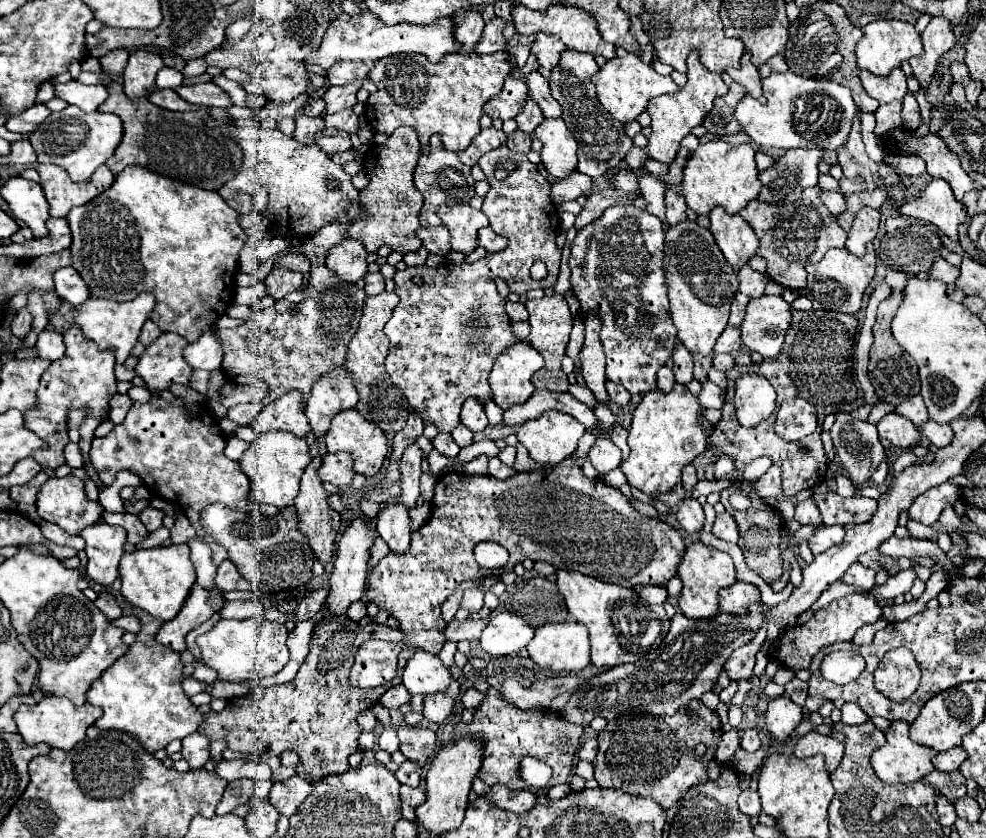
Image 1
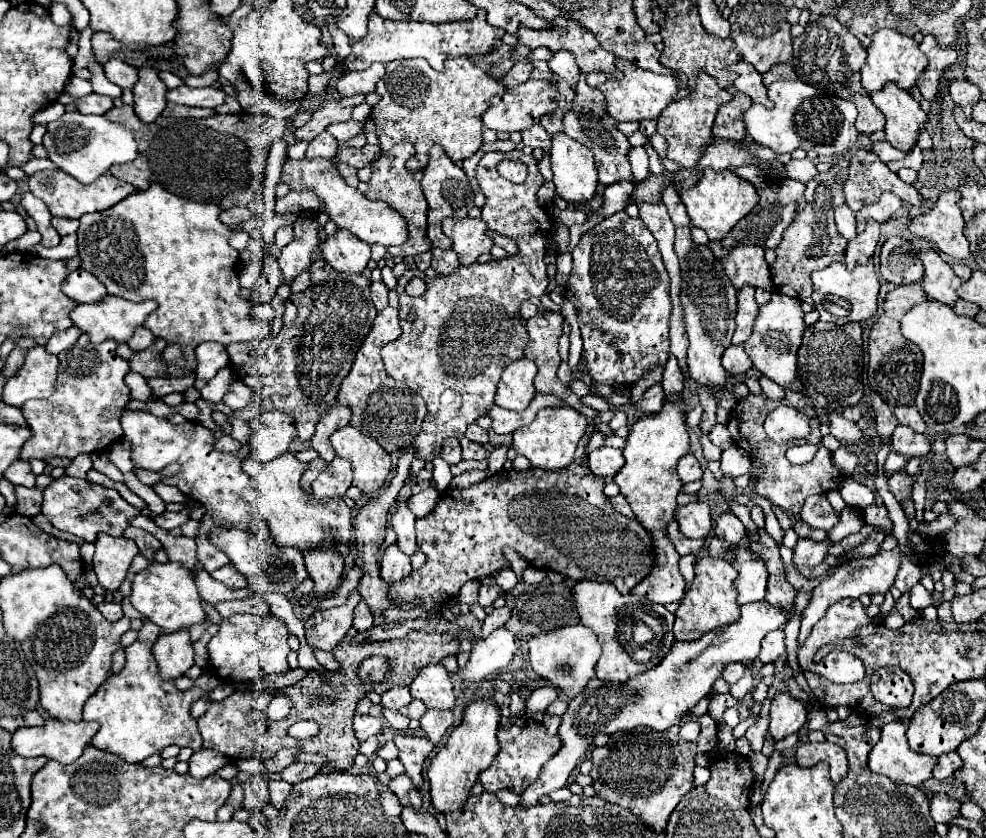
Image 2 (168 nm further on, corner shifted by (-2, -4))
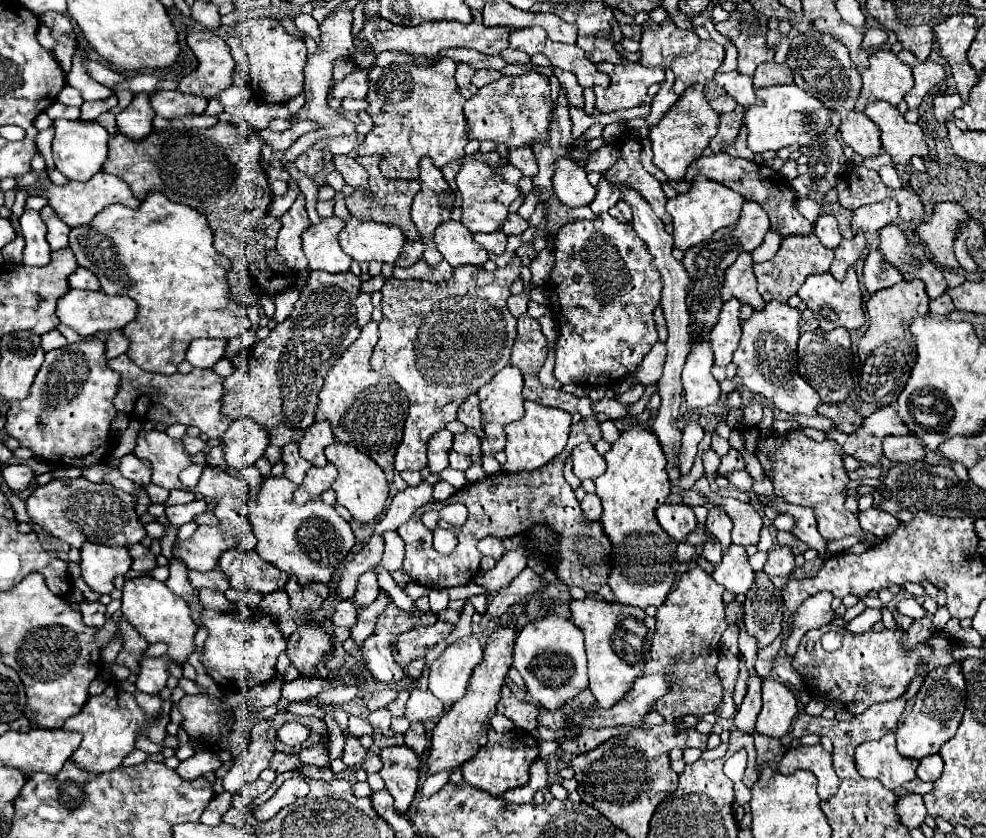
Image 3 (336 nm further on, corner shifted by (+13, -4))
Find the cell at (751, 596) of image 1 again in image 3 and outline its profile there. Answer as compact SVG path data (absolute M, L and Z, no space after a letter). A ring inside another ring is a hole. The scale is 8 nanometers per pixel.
M731 544L729 552L723 556L721 564L715 566L713 580L733 594L747 592L753 584L753 570L749 566L749 556L743 546Z

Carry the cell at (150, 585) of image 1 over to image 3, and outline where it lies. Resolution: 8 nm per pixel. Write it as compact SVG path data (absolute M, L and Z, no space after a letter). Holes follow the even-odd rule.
M139 576L139 578L131 578L125 582L123 586L123 616L125 620L149 642L163 642L169 646L167 656L177 662L177 664L185 664L187 658L193 654L195 650L195 642L193 636L197 632L197 624L191 620L191 612L189 606L183 598L179 598L177 594L173 594L167 584L151 578L151 576Z

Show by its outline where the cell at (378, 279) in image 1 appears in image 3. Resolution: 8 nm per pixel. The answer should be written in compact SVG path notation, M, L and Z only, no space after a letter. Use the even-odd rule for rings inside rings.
M361 292L359 298L355 300L357 306L357 324L363 328L369 320L371 320L371 312L373 312L373 304L371 304L371 294Z

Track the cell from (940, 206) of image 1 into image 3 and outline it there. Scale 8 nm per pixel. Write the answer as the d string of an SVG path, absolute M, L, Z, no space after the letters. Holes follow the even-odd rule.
M941 202L935 204L935 212L929 222L917 226L917 234L927 244L935 260L945 268L959 268L959 262L953 254L953 242L957 240L957 232L961 224L969 222L969 214L957 202Z

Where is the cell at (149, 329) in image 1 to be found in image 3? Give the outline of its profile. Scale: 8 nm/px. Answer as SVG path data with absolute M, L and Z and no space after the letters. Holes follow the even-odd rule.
M115 330L107 334L105 340L105 358L117 358L119 354L125 354L129 348L129 340L123 336L123 332Z

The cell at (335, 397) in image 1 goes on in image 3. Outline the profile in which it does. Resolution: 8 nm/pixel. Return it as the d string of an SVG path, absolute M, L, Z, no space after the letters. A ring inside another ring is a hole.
M315 422L309 426L309 432L305 432L305 438L299 442L301 456L307 458L313 466L325 466L327 458L323 454L325 446L329 446L333 440L333 432L329 422Z

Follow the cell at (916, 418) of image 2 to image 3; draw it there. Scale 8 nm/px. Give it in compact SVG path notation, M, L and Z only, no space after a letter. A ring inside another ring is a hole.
M883 406L871 416L867 416L863 424L851 434L839 432L837 428L825 432L825 436L835 440L845 454L869 466L879 464L883 456L882 442L885 436L905 436L905 434L909 434L909 430L891 406Z

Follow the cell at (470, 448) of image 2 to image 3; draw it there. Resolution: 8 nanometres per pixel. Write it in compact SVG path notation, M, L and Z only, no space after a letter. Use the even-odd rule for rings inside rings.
M455 450L449 454L449 462L451 462L451 464L449 464L451 468L455 468L455 470L463 470L463 472L473 464L469 456L465 456L465 454L457 454Z

